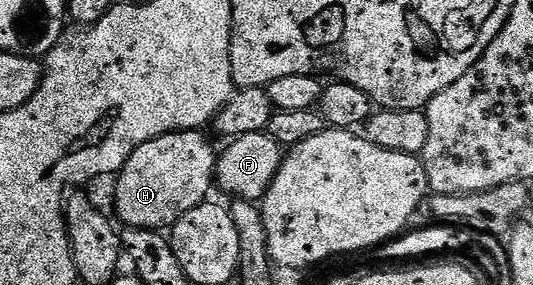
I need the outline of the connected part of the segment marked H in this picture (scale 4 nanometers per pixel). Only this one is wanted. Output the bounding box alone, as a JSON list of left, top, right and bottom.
[115,131,217,231]

